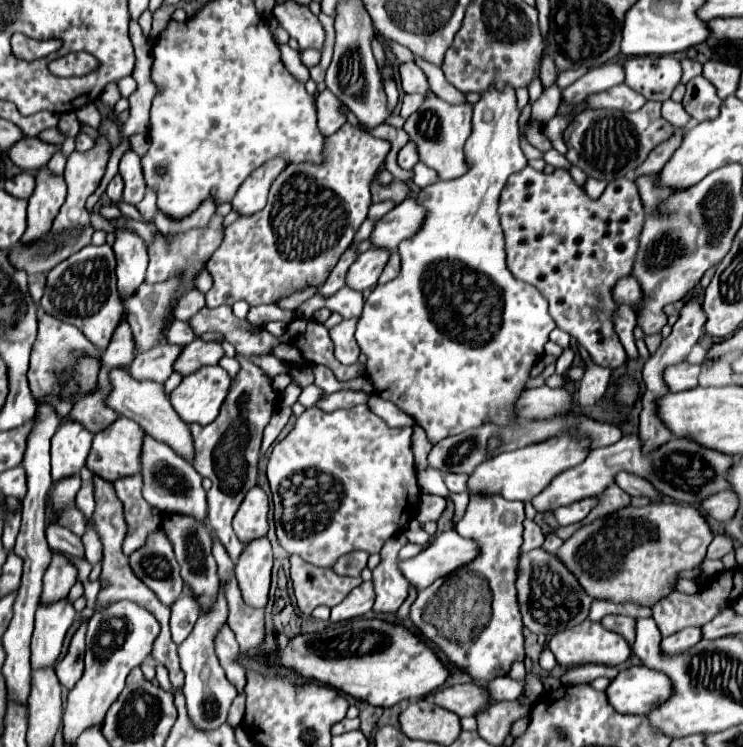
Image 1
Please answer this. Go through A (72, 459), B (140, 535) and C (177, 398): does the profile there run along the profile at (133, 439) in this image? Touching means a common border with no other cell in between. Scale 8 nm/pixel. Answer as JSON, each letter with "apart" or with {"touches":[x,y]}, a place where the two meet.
{"A":{"touches":[89,451]},"B":{"touches":[125,476]},"C":"apart"}

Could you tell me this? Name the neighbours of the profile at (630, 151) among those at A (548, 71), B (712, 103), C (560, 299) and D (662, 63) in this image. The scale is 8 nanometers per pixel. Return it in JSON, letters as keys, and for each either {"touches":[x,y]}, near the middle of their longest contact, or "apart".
{"A":"apart","B":"apart","C":{"touches":[620,176]},"D":{"touches":[655,100]}}

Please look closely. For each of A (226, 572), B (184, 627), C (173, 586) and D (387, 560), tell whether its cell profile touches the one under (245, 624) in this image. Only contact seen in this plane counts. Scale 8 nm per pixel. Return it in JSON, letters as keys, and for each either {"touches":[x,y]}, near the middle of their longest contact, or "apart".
{"A":{"touches":[226,601]},"B":"apart","C":"apart","D":"apart"}

